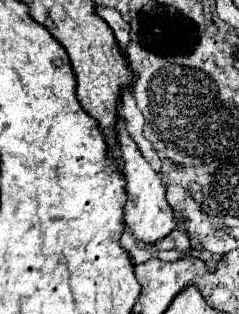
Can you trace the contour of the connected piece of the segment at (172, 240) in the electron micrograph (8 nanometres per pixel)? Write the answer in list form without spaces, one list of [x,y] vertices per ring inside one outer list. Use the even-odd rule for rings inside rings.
[[[173,229],[171,235],[167,235],[167,239],[151,245],[151,249],[161,251],[161,249],[173,249],[173,251],[181,251],[181,253],[189,253],[191,251],[191,243],[189,237],[183,229]]]

